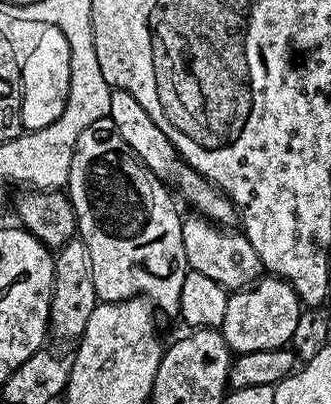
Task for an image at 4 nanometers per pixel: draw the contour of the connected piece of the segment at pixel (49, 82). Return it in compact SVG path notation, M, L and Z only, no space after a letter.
M20 19L19 27L27 27L27 35L31 35L31 43L27 43L27 47L31 47L30 54L26 54L22 59L22 67L17 72L23 84L19 114L21 127L24 132L40 131L53 125L53 121L57 121L65 109L69 93L71 50L65 33L61 33L57 25Z

